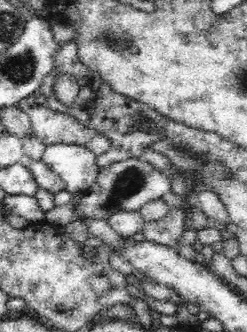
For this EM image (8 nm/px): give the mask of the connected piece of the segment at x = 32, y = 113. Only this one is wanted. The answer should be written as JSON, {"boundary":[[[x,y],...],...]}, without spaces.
{"boundary":[[[36,95],[23,99],[16,107],[25,111],[32,122],[34,135],[45,145],[64,143],[88,147],[95,155],[101,155],[109,149],[109,141],[93,129],[87,128],[75,117],[66,113],[53,111],[45,104],[35,101]]]}

